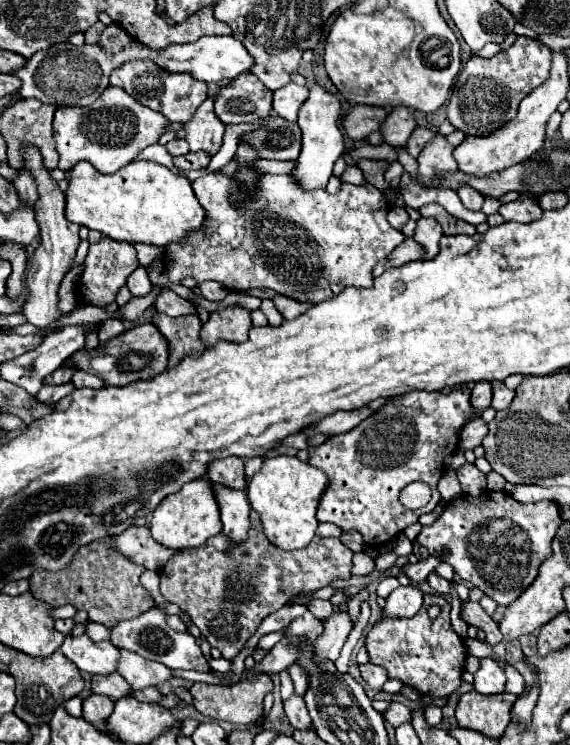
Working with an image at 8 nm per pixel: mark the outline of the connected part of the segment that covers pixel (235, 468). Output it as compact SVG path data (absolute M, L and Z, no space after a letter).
M224 457L212 461L208 465L208 479L214 483L222 483L232 489L244 489L246 475L244 475L244 459L242 457Z

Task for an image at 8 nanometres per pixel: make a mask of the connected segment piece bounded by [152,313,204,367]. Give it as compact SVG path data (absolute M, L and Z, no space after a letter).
M156 313L154 319L160 333L170 343L170 359L168 365L178 365L184 357L192 353L202 353L204 345L200 341L200 319L198 315L186 315L186 317L168 317L164 313Z

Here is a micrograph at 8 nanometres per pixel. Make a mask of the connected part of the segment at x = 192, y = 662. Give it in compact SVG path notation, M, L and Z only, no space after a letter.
M152 607L150 611L142 613L136 619L120 621L116 627L112 627L112 639L110 641L114 645L118 645L120 649L140 653L142 657L152 659L152 661L160 661L170 669L194 669L194 671L210 673L208 659L202 655L202 649L200 649L198 641L188 631L180 633L180 631L174 631L172 627L168 627L166 625L166 615L158 607Z

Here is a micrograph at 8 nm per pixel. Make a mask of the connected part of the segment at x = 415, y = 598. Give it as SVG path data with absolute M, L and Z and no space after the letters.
M400 585L394 593L388 595L386 607L382 609L384 617L412 617L422 607L422 589L420 585Z

